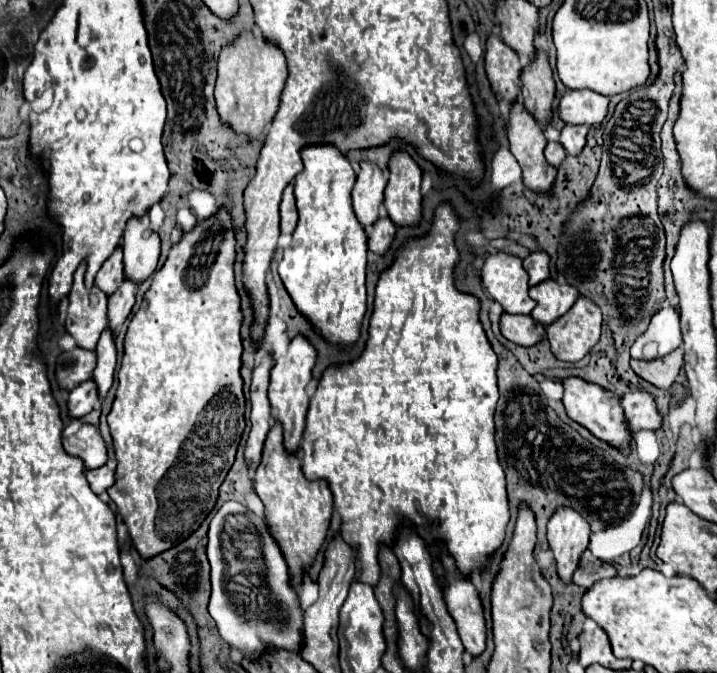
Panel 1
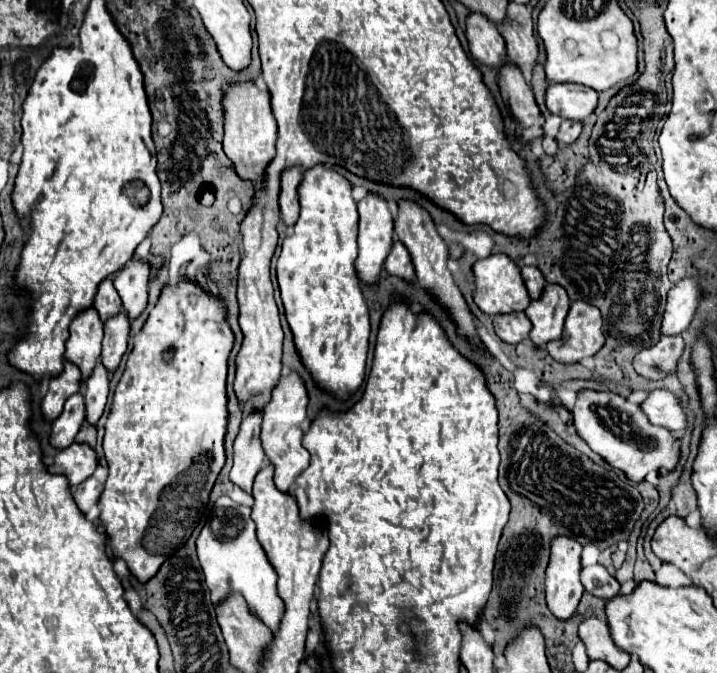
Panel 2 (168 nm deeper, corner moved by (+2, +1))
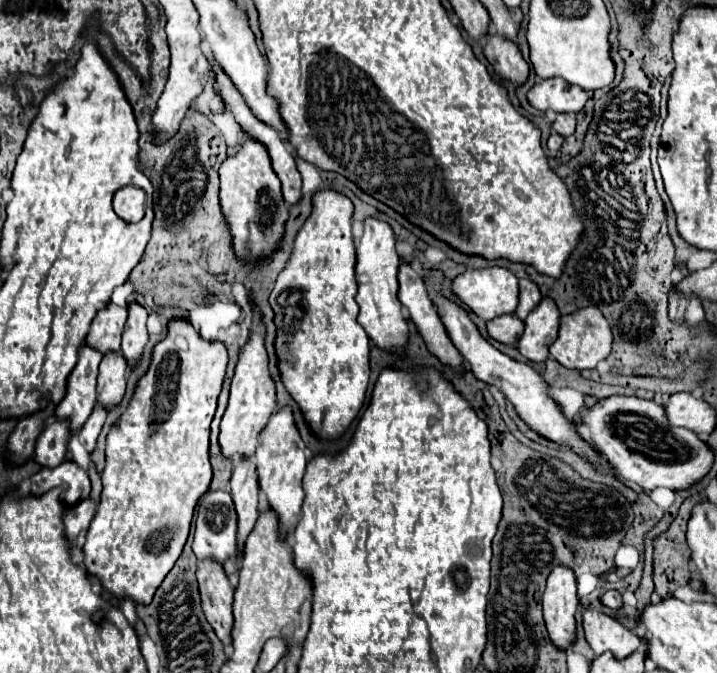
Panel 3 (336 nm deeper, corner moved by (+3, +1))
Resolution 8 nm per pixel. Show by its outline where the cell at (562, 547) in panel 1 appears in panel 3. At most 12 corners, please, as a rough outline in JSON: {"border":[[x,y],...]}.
{"border":[[557,565],[547,577],[543,617],[549,637],[575,639],[575,573]]}

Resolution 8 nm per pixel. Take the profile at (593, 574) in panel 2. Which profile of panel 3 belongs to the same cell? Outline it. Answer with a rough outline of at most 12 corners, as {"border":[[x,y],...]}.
{"border":[[607,589],[601,595],[605,607],[619,609],[621,593]]}

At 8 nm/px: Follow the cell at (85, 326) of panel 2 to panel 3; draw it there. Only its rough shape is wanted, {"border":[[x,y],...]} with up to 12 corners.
{"border":[[87,343],[67,379],[55,417],[73,433],[95,407],[101,353]]}

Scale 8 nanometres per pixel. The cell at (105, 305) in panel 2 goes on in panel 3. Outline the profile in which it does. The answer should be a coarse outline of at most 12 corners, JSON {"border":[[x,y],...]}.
{"border":[[115,303],[97,311],[87,345],[119,351],[127,309]]}

